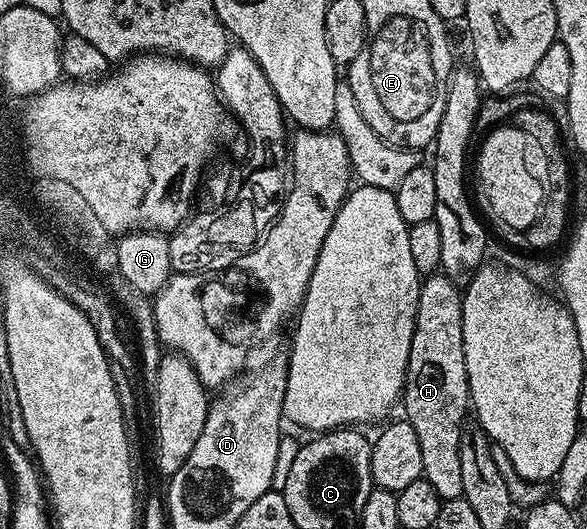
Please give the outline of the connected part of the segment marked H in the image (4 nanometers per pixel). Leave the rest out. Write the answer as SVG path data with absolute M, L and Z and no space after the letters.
M443 272L429 274L421 281L402 395L402 407L408 413L406 420L418 432L422 448L422 476L444 502L464 496L460 441L466 425L464 417L470 414L470 399L462 340L463 303L458 282Z

